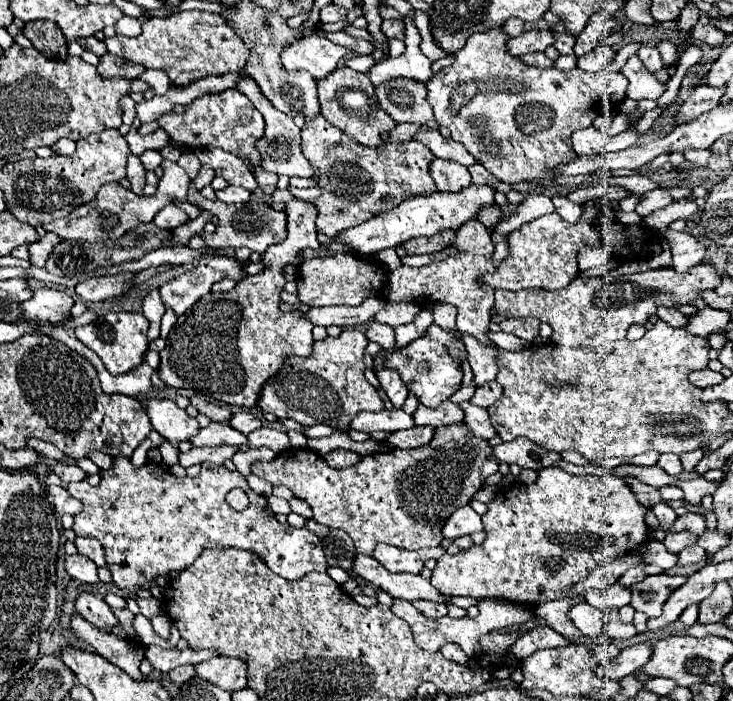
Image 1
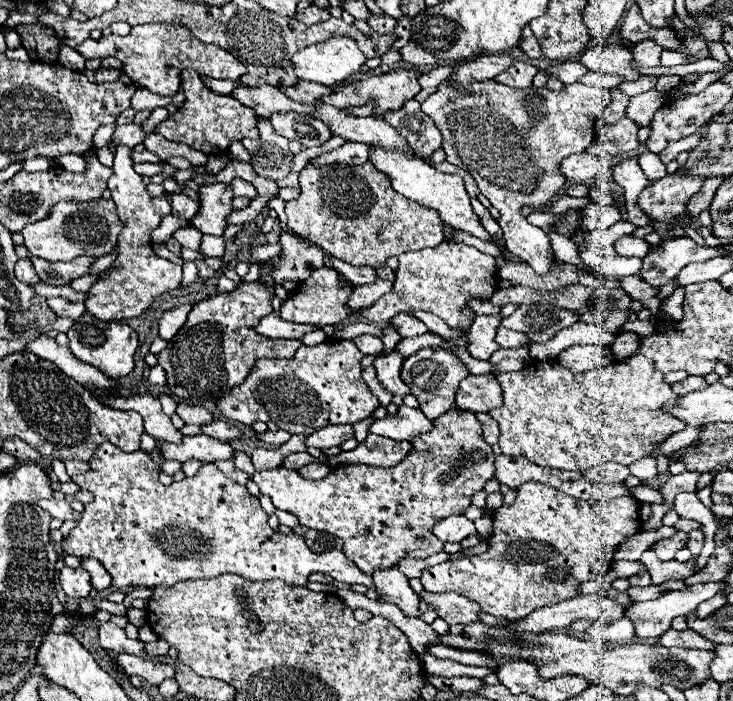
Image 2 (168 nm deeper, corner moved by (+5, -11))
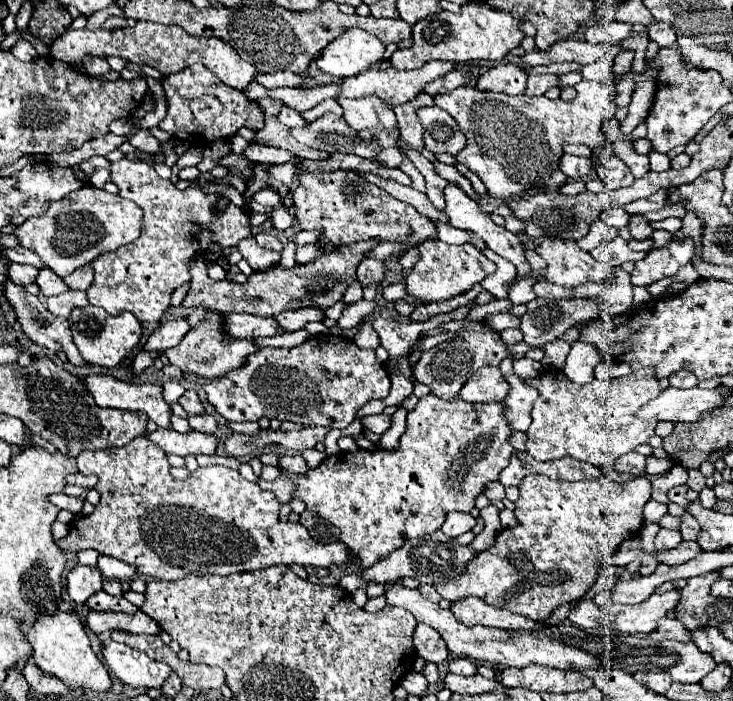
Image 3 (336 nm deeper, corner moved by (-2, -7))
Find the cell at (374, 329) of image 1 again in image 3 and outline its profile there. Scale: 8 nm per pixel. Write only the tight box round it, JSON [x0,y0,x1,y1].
[353,324,379,348]

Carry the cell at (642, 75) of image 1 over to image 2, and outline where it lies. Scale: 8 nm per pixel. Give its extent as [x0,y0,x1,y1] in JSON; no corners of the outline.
[580,42,640,82]

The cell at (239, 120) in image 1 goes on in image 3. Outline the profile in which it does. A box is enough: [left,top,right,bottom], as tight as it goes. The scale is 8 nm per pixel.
[159,64,263,148]

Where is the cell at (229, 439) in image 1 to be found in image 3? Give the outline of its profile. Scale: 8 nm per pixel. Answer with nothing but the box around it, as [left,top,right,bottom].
[147,428,219,456]

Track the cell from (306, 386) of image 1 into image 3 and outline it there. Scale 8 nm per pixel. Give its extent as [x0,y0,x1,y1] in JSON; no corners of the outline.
[203,334,391,428]

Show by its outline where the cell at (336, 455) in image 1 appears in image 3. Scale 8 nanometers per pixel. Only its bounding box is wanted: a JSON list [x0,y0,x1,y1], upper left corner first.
[279,454,307,474]

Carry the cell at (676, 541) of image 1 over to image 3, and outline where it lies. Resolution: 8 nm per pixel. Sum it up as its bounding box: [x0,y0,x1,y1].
[655,528,681,550]

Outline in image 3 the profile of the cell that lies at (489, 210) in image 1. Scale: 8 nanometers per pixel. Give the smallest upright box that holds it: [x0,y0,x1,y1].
[434,160,477,199]

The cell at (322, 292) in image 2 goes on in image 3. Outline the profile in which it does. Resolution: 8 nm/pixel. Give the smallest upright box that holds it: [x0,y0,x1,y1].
[275,308,323,332]

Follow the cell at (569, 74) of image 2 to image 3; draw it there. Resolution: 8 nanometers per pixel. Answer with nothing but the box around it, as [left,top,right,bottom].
[525,74,559,96]

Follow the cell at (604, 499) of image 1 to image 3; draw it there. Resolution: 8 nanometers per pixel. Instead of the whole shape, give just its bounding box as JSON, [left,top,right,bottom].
[437,476,651,620]

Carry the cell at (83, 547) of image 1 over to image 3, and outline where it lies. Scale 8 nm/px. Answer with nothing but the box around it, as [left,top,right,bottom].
[97,556,137,580]

